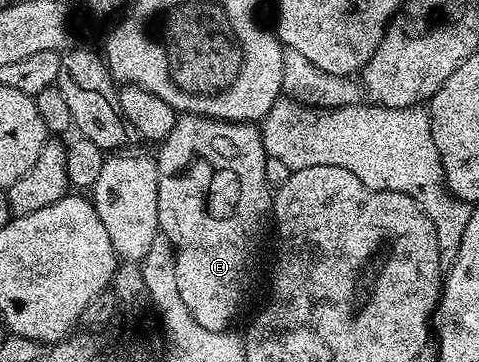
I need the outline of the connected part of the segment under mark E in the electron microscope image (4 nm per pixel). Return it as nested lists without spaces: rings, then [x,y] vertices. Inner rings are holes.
[[[181,114],[177,119],[175,128],[171,128],[171,132],[167,132],[167,136],[159,143],[155,150],[155,157],[157,159],[157,179],[159,180],[159,230],[160,233],[165,234],[167,240],[170,241],[170,244],[174,248],[174,258],[175,258],[175,275],[176,275],[176,286],[179,287],[180,299],[184,301],[184,306],[191,312],[191,315],[194,316],[196,323],[200,327],[207,328],[208,331],[212,332],[221,332],[228,331],[230,329],[229,321],[237,314],[237,309],[241,306],[241,285],[245,282],[245,273],[249,270],[249,261],[257,254],[257,249],[261,246],[261,237],[265,234],[265,226],[270,225],[271,222],[271,211],[273,209],[273,194],[271,193],[271,187],[269,181],[267,180],[267,174],[265,172],[265,159],[267,157],[265,149],[263,148],[263,140],[261,139],[260,129],[252,122],[224,122],[218,118],[204,118],[198,114]]]

